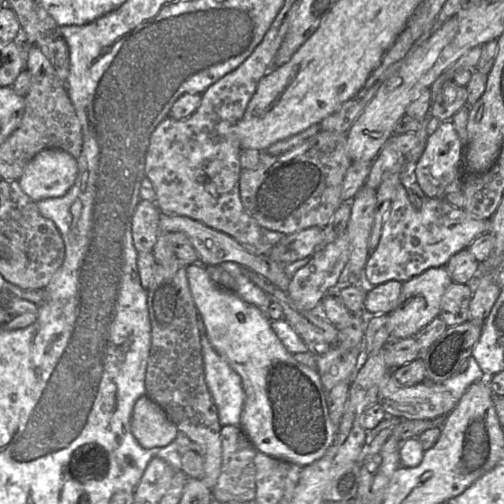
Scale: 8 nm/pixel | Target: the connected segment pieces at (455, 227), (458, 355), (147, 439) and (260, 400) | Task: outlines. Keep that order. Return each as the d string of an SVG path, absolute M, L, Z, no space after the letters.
M402 183L384 222L381 237L365 265L368 286L390 280L406 282L432 267L447 265L450 257L466 249L478 236L489 232L490 220L477 218L463 208L456 208L441 198L424 197L423 207L415 209Z
M470 320L455 326L448 326L421 354L425 363L425 381L442 384L452 377L461 362L472 355L472 350L480 338L482 328L482 325Z
M147 395L135 402L130 429L139 445L148 450L169 445L179 433L164 410Z
M187 265L187 279L200 321L214 349L241 377L244 408L240 427L258 452L306 467L321 459L333 444L338 425L330 418L326 391L317 370L298 362L271 328L267 315L237 294L215 284L206 266Z

